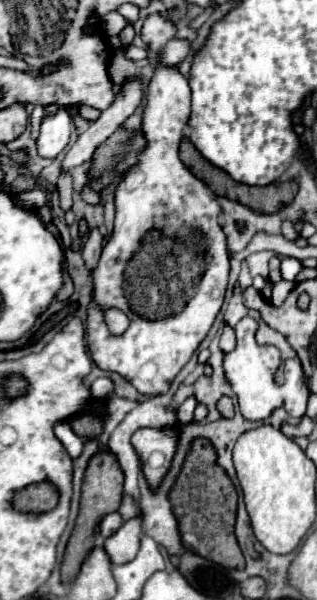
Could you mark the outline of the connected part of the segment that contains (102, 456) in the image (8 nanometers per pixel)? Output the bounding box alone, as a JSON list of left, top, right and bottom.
[62,450,124,580]

